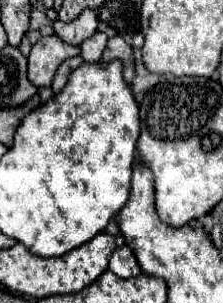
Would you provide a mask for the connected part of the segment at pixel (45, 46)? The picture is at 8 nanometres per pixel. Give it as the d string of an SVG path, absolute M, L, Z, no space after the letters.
M43 36L39 42L31 48L29 54L29 80L33 86L43 88L51 86L53 74L59 68L59 64L71 56L77 56L81 50L79 46L67 44L59 40L59 36Z

